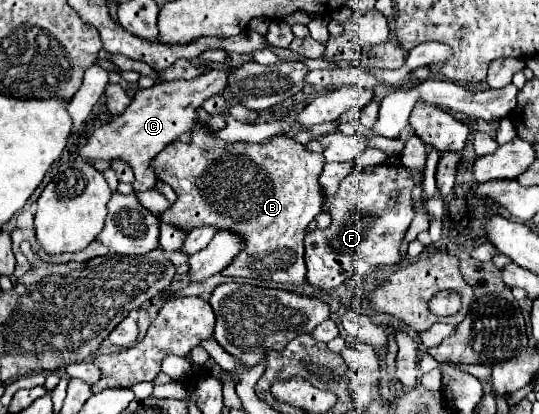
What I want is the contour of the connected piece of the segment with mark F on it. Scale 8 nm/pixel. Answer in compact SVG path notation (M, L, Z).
M376 164L370 168L354 168L338 186L336 194L332 196L332 200L350 200L350 204L334 204L330 208L330 216L332 216L332 224L326 230L314 230L312 234L306 236L306 266L308 266L308 274L306 280L308 284L320 288L320 290L330 290L330 288L338 288L344 280L352 278L354 274L354 262L356 260L364 260L370 264L394 264L400 262L400 254L398 248L402 244L402 238L410 226L410 222L416 216L416 206L412 200L412 188L422 182L422 174L420 170L414 168L406 168L404 164L400 164L400 170L396 170L396 166L388 166L388 164Z

